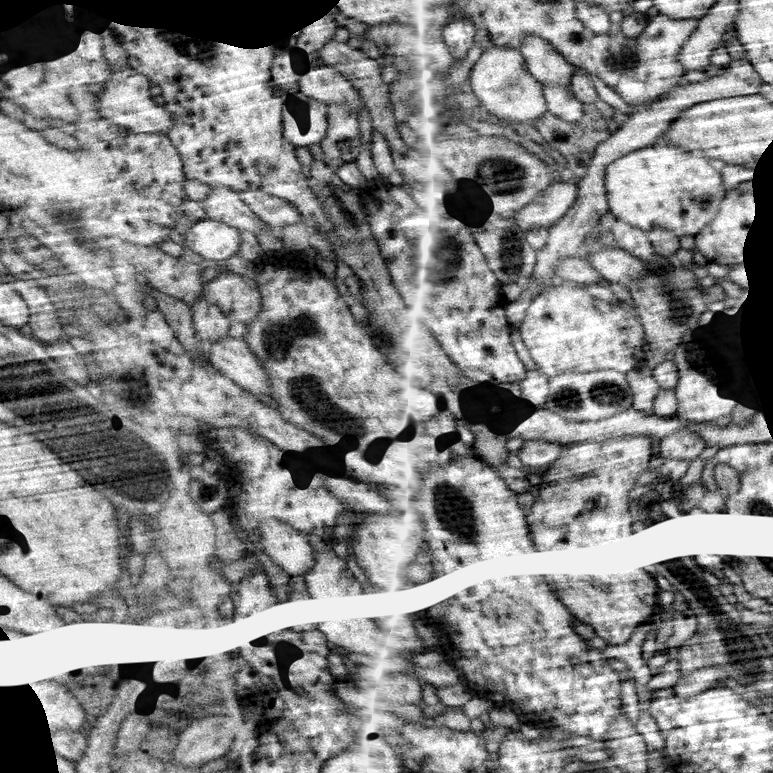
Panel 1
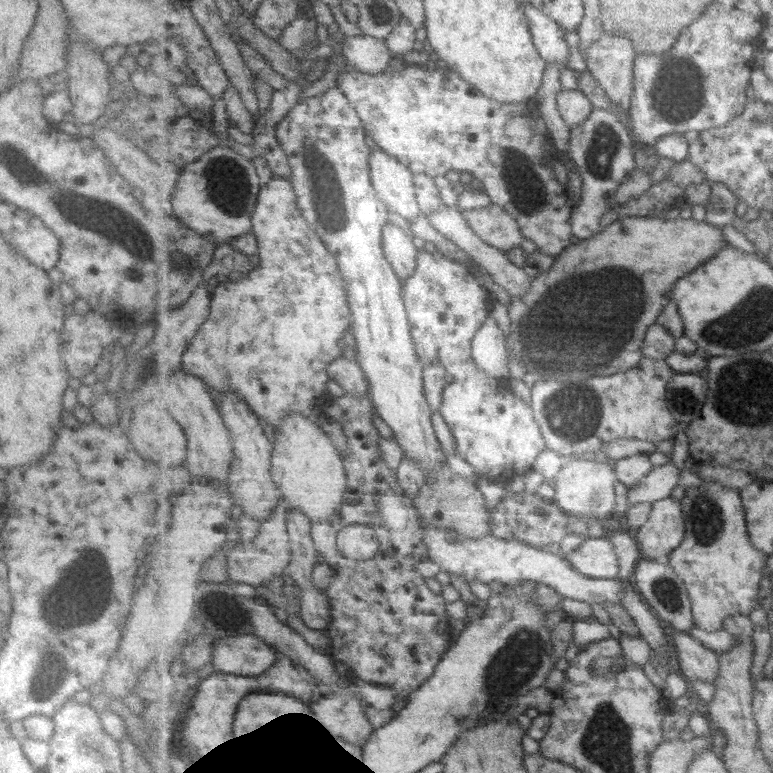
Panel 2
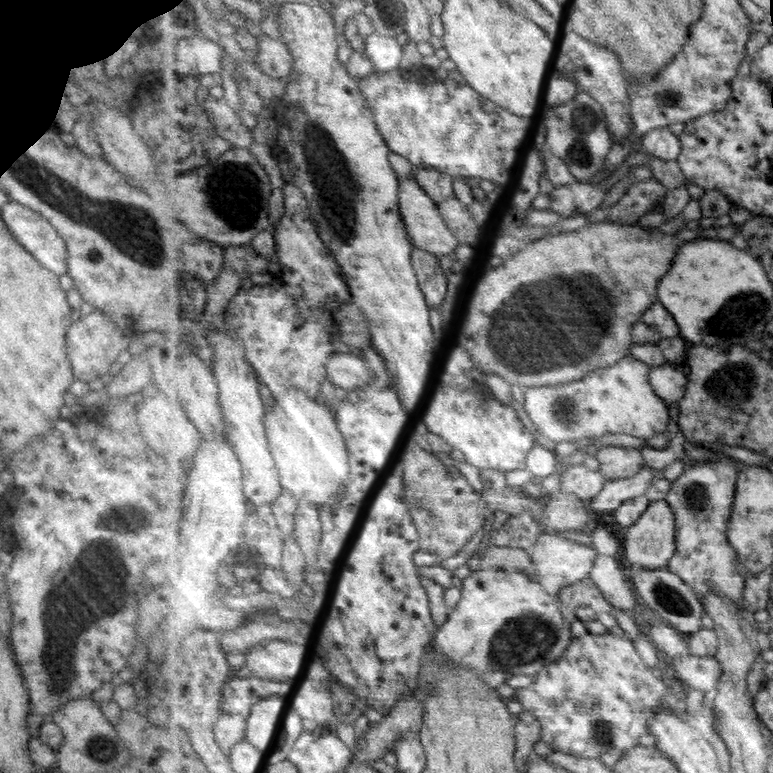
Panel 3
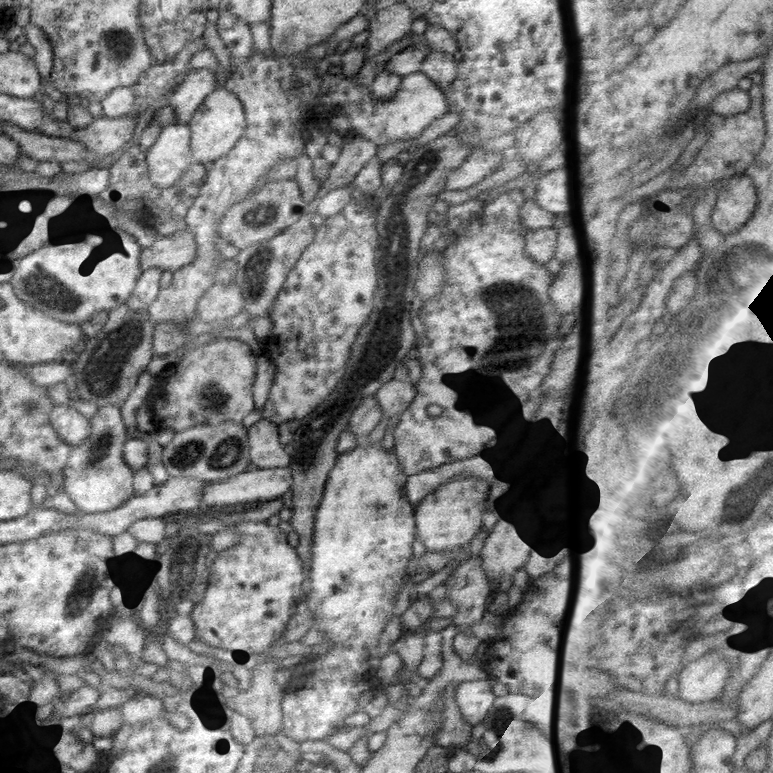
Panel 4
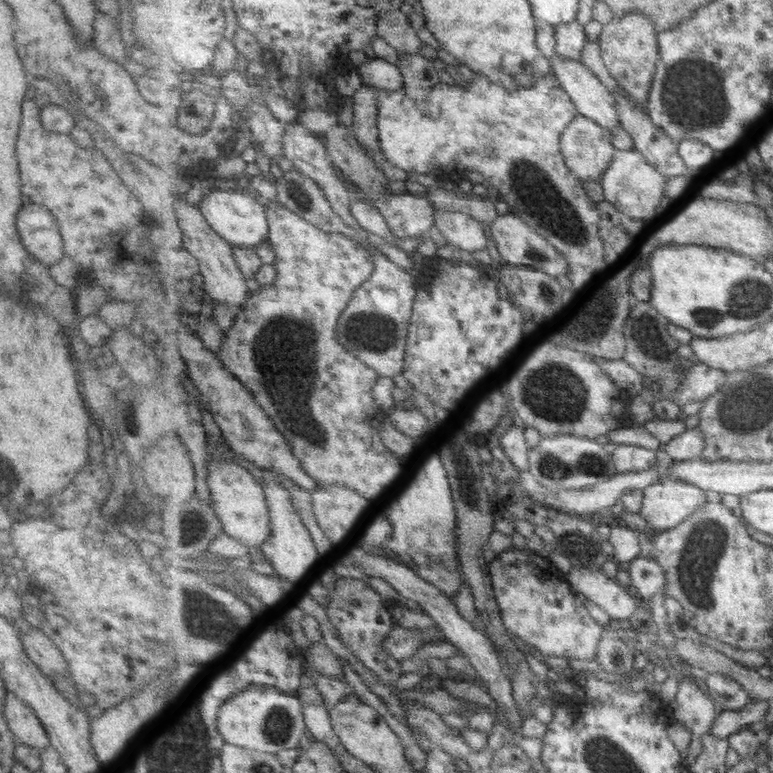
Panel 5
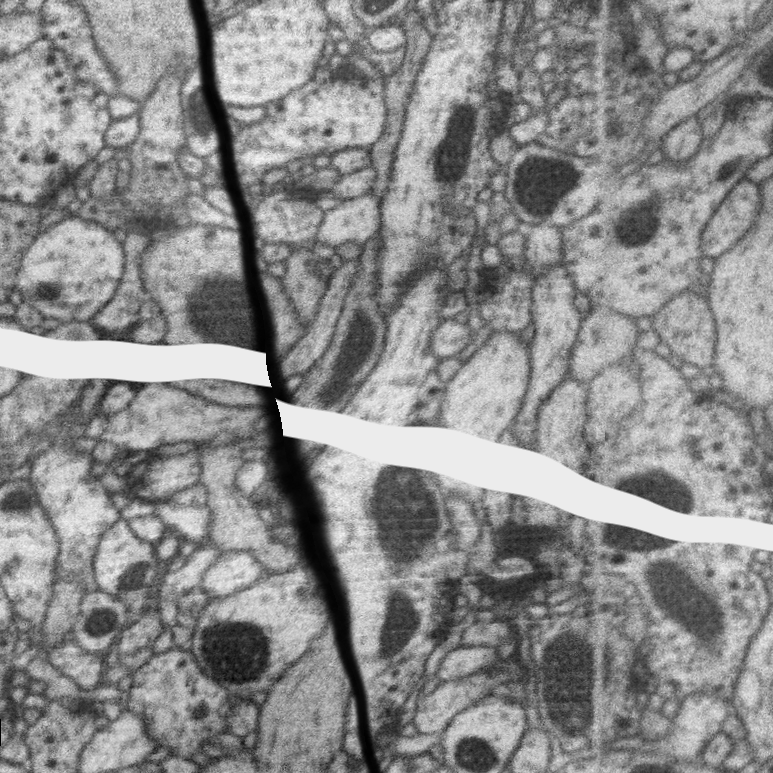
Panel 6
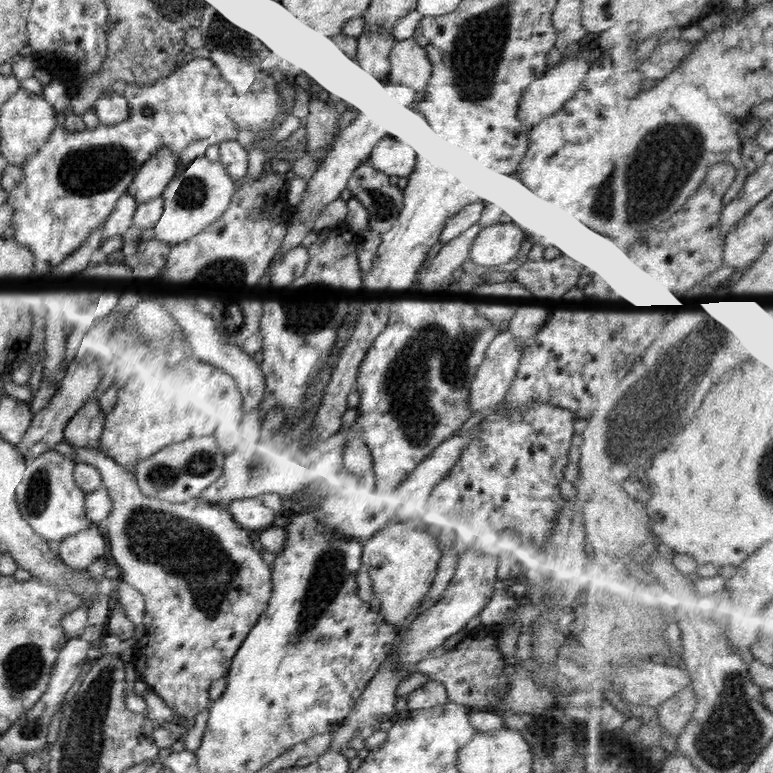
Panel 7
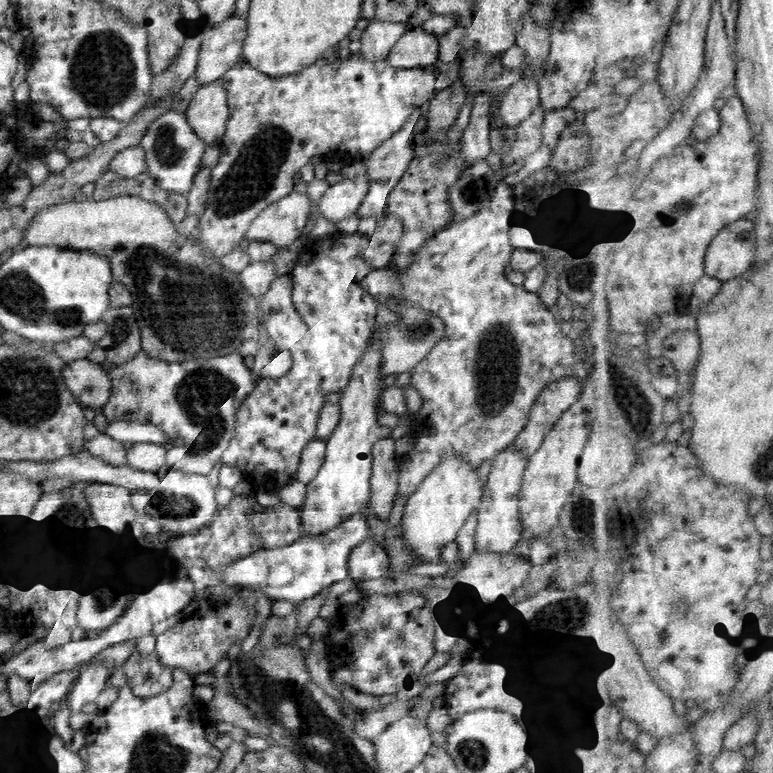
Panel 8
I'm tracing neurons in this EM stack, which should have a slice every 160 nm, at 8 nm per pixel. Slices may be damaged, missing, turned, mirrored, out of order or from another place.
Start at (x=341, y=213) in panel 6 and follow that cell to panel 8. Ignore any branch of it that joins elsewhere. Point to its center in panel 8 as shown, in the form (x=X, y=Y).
(x=384, y=165)

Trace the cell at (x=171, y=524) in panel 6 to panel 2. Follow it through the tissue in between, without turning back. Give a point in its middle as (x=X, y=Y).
(x=661, y=483)

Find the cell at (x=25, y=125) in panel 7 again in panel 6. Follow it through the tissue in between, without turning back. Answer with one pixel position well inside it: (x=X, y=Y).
(x=11, y=34)

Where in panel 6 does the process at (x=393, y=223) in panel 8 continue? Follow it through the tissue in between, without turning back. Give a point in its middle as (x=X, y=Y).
(x=305, y=351)

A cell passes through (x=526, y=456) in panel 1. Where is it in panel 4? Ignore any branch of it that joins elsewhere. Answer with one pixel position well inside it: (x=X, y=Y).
(x=269, y=484)

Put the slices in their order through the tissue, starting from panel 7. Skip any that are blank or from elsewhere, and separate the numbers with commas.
7, 1, 4, 5, 8, 2, 3, 6

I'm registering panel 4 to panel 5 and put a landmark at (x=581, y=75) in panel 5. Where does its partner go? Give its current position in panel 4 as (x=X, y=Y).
(x=221, y=45)

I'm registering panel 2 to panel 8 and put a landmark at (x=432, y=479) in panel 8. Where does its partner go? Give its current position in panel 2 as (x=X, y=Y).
(x=331, y=466)

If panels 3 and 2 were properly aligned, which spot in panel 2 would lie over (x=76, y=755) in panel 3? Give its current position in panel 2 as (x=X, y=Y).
(x=66, y=751)

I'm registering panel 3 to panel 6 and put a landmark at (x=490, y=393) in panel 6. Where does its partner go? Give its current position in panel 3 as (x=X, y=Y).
(x=287, y=416)

